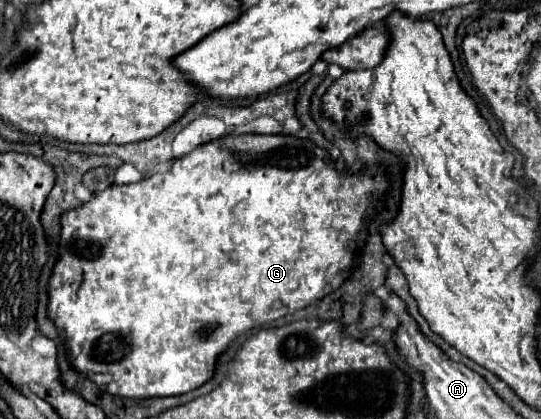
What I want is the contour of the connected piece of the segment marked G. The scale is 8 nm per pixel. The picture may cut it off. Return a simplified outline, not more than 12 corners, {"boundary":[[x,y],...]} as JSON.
{"boundary":[[228,133],[60,215],[48,319],[134,399],[354,269],[382,173]]}

